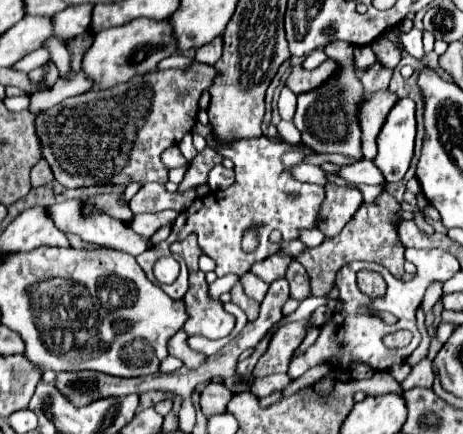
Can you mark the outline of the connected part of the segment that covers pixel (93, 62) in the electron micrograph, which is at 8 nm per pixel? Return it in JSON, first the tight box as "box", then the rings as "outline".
{"box":[83,18,177,90],"outline":[[[137,18],[117,28],[107,28],[95,34],[93,46],[87,50],[83,58],[83,70],[89,78],[93,78],[101,90],[111,88],[115,84],[127,82],[137,74],[147,74],[155,70],[157,62],[177,52],[177,38],[173,38],[173,26],[169,26],[169,18],[151,20]]]}

